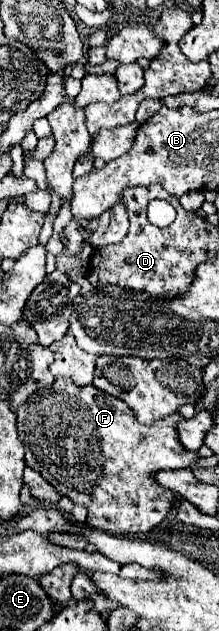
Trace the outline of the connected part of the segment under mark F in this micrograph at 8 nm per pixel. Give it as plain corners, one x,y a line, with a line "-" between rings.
58,377
52,387
36,391
16,411
18,437
26,447
24,463
38,471
52,487
72,499
76,505
88,509
86,523
104,533
148,533
152,531
172,509
174,493
166,491
154,481
154,473
160,469
186,469
198,459
198,453
186,451
176,437
176,423
182,415
174,413
152,425
136,421
130,407
118,397
104,395
94,385
76,385
72,379

